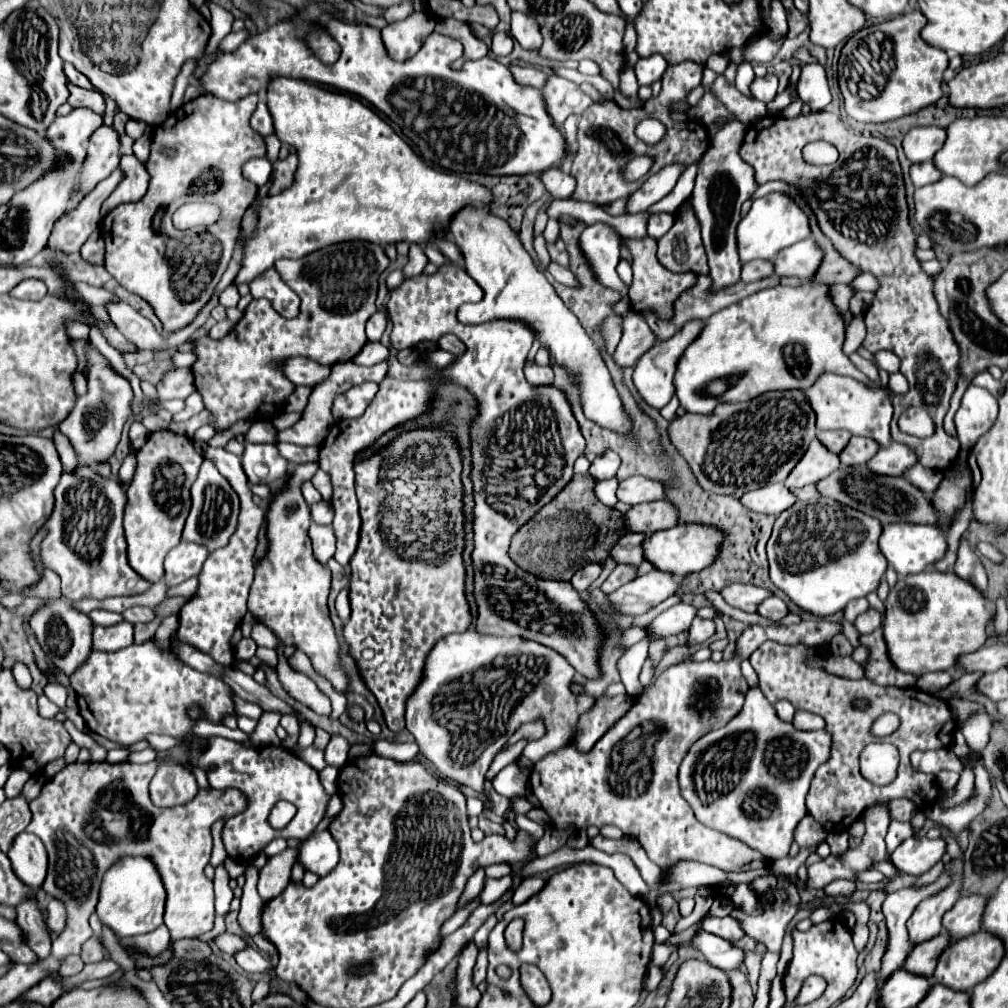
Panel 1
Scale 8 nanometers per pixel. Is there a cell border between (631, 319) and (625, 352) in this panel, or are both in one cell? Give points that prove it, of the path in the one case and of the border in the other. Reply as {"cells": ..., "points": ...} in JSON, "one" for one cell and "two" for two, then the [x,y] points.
{"cells":"one","points":[[632,336]]}

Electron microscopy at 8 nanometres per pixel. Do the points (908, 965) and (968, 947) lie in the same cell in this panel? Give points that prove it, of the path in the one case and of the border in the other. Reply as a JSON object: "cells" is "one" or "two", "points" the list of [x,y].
{"cells":"two","points":[[932,979],[937,965],[937,960],[940,958],[941,952],[944,951],[944,949],[948,947],[948,945],[951,942]]}

